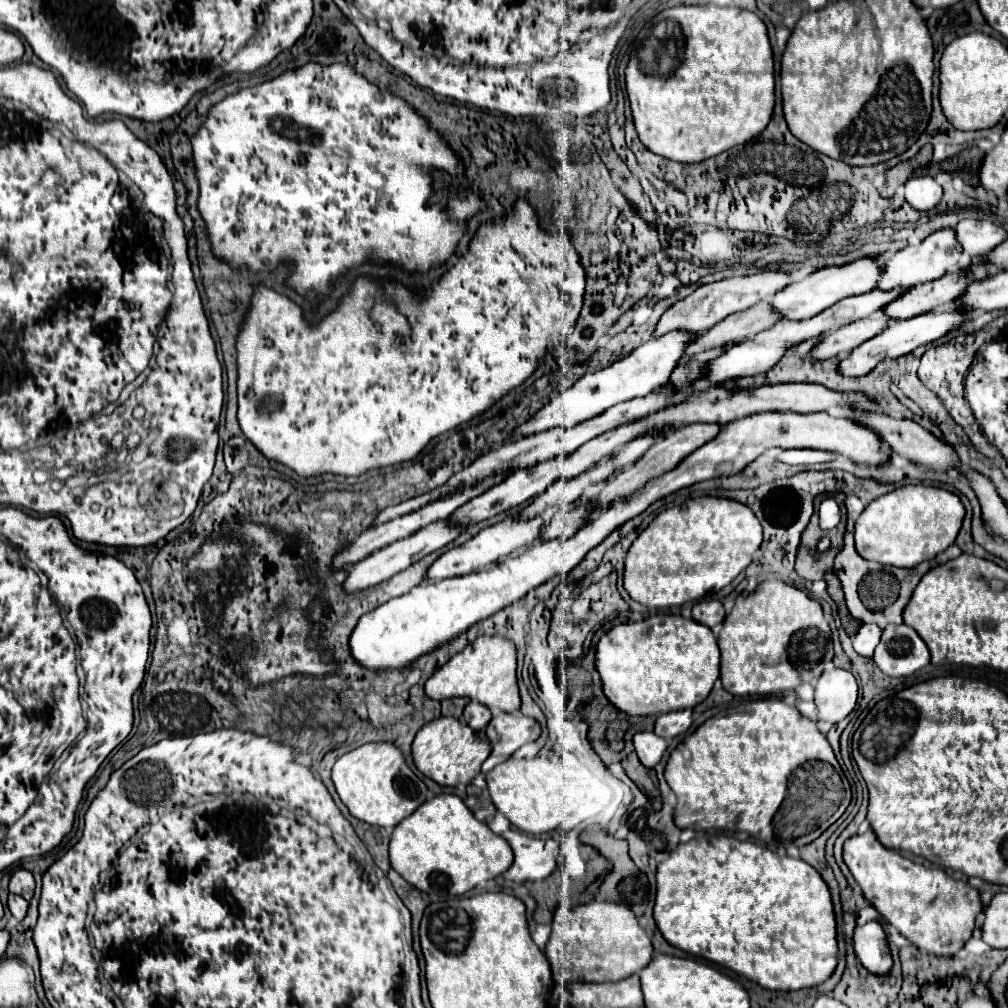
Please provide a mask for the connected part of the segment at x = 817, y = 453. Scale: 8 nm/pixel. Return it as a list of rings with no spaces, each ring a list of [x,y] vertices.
[[[785,450],[779,456],[781,462],[793,464],[793,466],[805,466],[805,464],[823,464],[823,462],[835,462],[837,454],[823,452],[823,450]]]

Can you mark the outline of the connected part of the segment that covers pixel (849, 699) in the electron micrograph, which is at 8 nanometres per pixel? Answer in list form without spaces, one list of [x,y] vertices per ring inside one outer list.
[[[825,668],[817,686],[815,686],[815,704],[817,704],[817,718],[823,722],[839,722],[857,702],[857,682],[853,674],[845,668]]]

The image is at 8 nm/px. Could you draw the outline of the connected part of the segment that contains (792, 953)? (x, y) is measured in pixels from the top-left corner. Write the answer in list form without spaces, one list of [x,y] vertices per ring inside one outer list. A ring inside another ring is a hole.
[[[697,836],[687,844],[679,844],[665,862],[657,866],[657,902],[655,902],[655,922],[663,934],[663,938],[675,946],[681,948],[687,954],[693,954],[697,958],[713,963],[714,965],[725,966],[757,984],[769,990],[801,990],[801,988],[813,988],[823,984],[837,968],[839,962],[839,950],[837,950],[837,922],[835,922],[835,912],[833,912],[833,902],[829,888],[821,874],[801,858],[791,858],[791,856],[779,856],[775,850],[769,848],[767,842],[759,840],[759,836],[751,836],[747,842],[729,838],[729,836]]]

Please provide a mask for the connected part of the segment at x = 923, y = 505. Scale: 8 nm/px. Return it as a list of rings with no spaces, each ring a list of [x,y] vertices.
[[[923,484],[903,485],[873,500],[855,522],[855,546],[865,560],[913,568],[947,550],[963,524],[965,506],[953,492]]]

